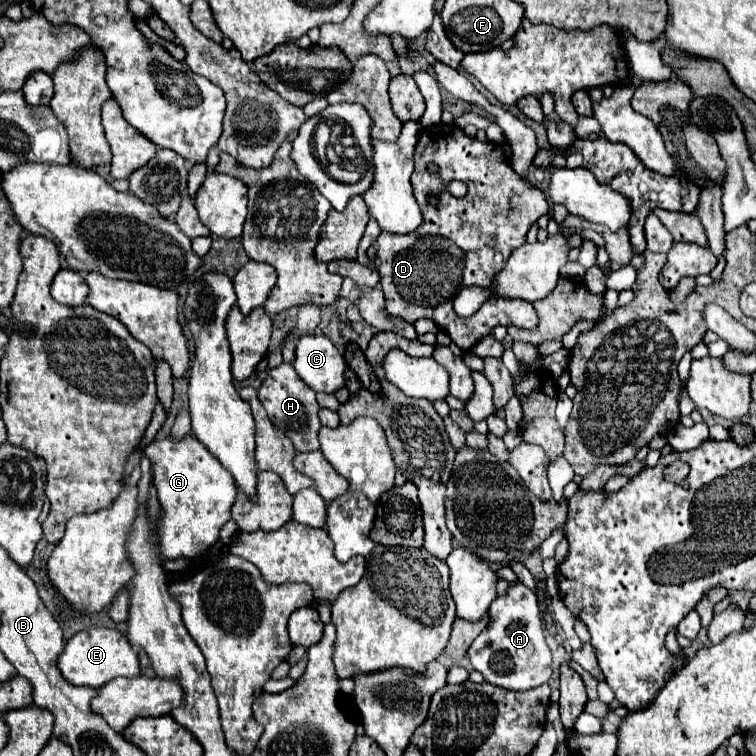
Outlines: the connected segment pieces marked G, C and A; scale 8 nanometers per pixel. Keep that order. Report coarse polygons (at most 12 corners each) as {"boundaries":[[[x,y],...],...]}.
{"boundaries":[[[193,436],[147,444],[165,558],[231,520],[235,480]],[[301,336],[293,362],[315,392],[345,386],[345,358],[327,336]],[[511,582],[469,648],[485,682],[551,678],[537,596]]]}

